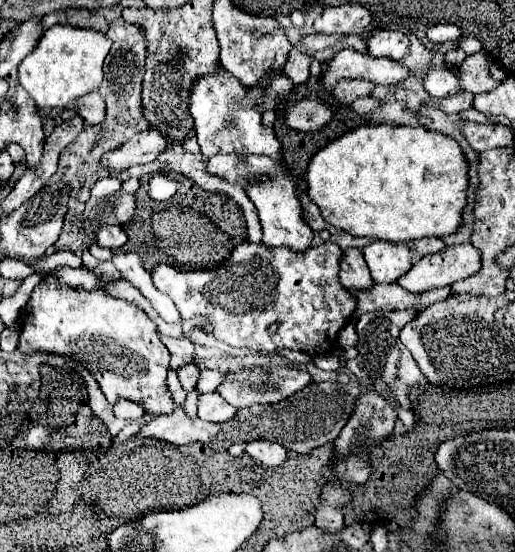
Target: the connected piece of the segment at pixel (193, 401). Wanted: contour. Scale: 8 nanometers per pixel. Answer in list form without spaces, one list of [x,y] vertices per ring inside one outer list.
[[[193,389],[193,391],[189,391],[189,395],[185,399],[185,411],[191,419],[197,417],[197,397],[199,397],[199,389]]]

